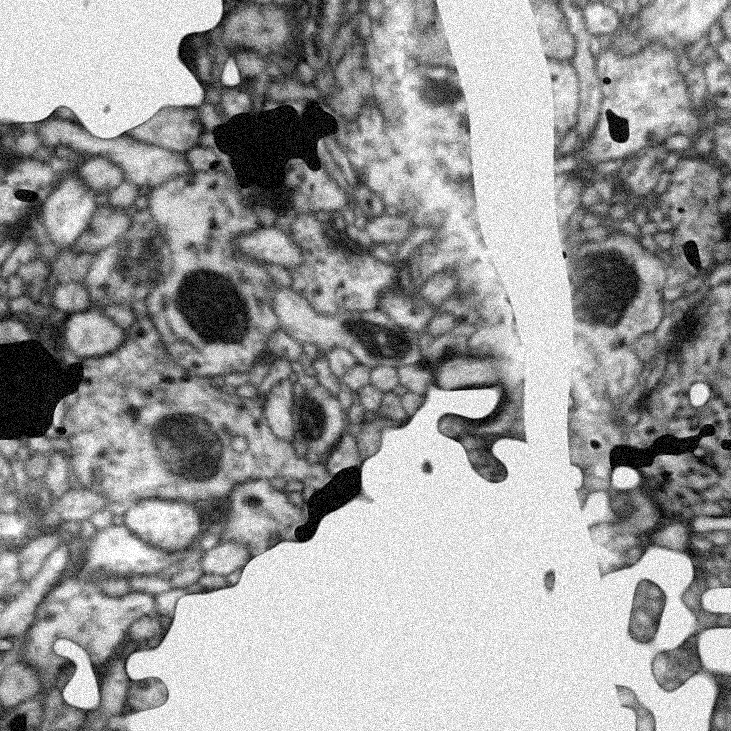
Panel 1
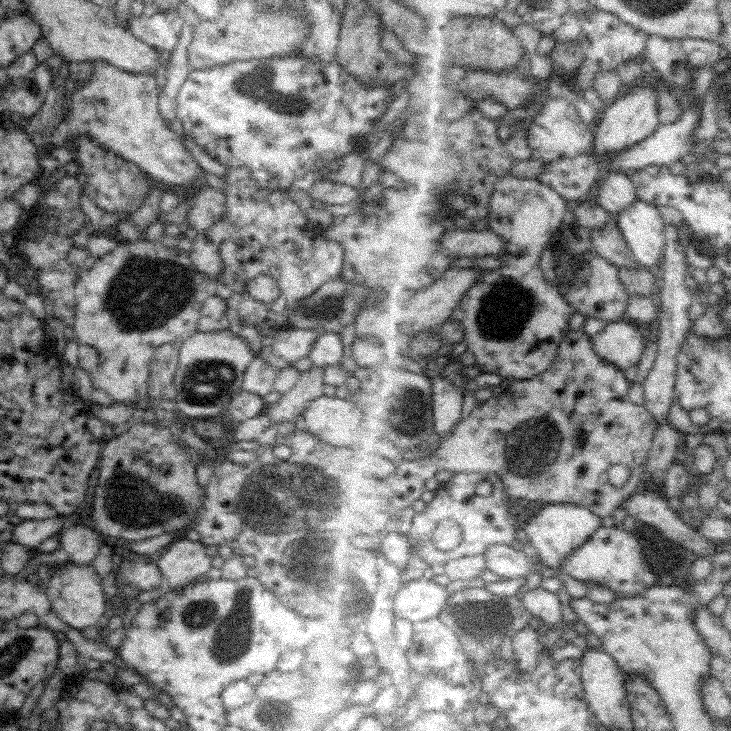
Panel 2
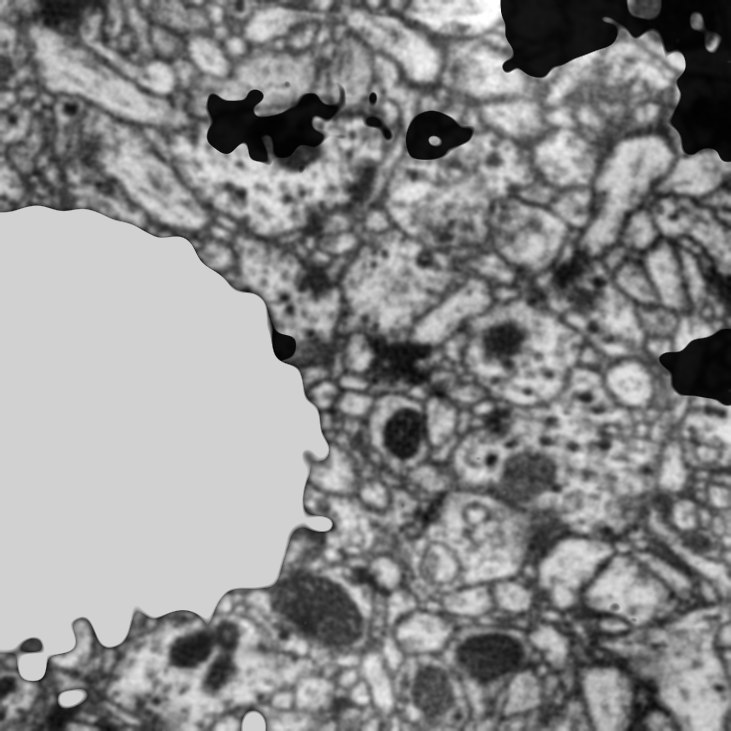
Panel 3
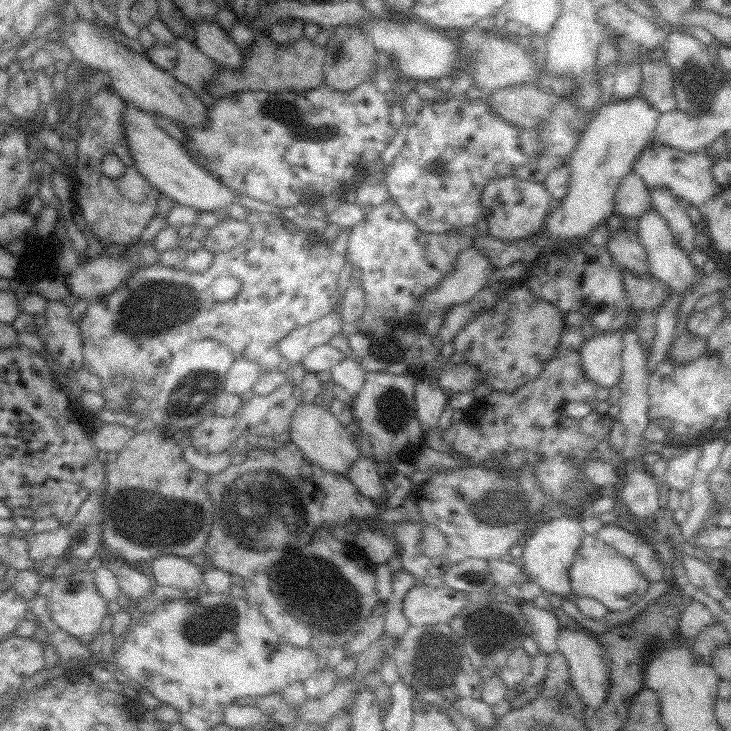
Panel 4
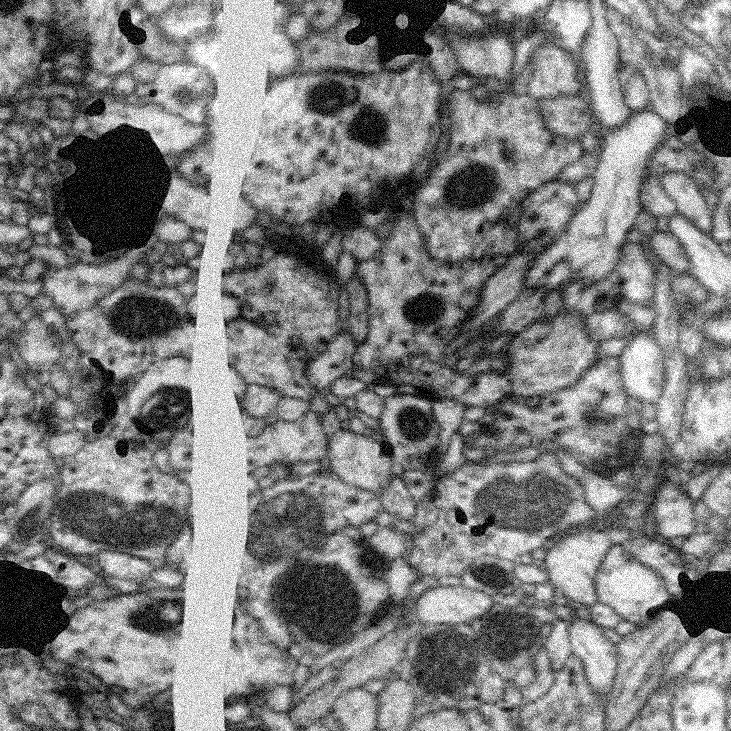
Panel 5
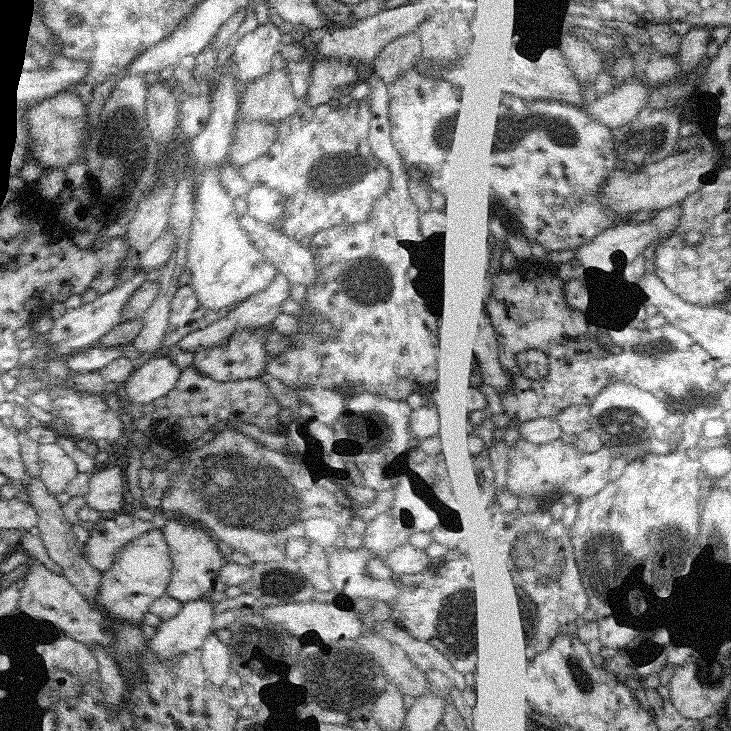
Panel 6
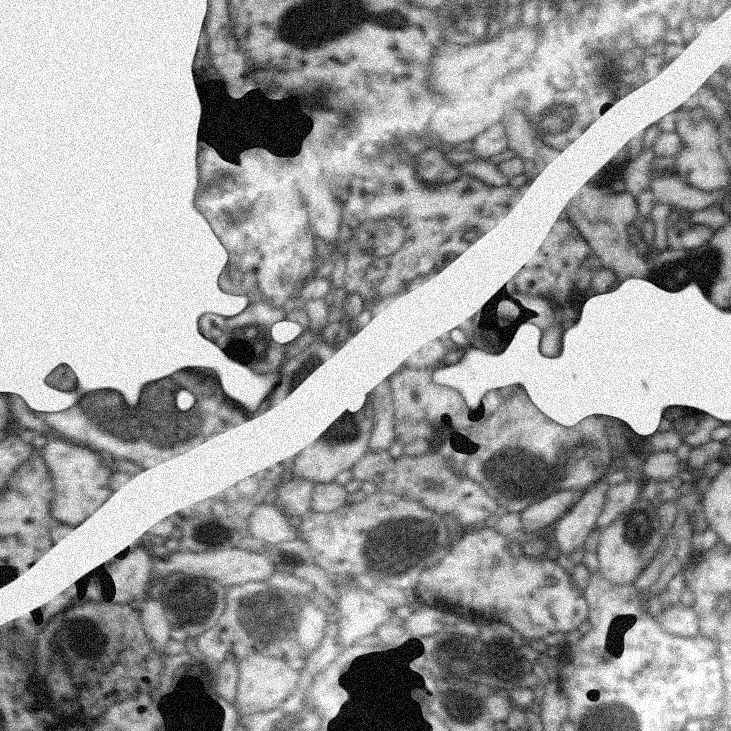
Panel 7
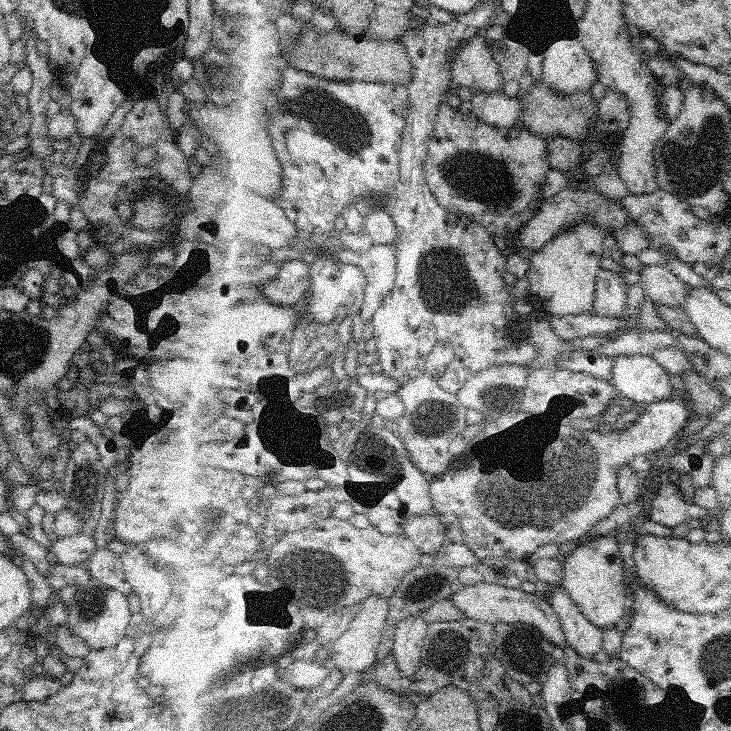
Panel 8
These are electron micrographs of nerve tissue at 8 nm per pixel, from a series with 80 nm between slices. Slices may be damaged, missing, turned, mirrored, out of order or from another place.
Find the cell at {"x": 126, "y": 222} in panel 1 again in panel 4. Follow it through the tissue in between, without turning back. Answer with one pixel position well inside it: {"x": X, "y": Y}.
{"x": 624, "y": 246}

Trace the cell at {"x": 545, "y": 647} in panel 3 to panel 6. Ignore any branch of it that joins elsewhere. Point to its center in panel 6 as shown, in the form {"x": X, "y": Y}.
{"x": 215, "y": 654}

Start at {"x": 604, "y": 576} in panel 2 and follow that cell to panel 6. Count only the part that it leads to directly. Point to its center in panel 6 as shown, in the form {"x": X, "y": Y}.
{"x": 142, "y": 571}

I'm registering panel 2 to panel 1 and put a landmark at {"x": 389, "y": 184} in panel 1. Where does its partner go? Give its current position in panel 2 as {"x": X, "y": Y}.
{"x": 319, "y": 149}

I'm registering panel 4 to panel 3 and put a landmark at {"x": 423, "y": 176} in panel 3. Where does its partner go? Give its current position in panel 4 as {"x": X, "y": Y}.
{"x": 419, "y": 160}

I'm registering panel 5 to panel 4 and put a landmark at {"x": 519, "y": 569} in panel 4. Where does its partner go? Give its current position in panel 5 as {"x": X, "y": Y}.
{"x": 537, "y": 568}

